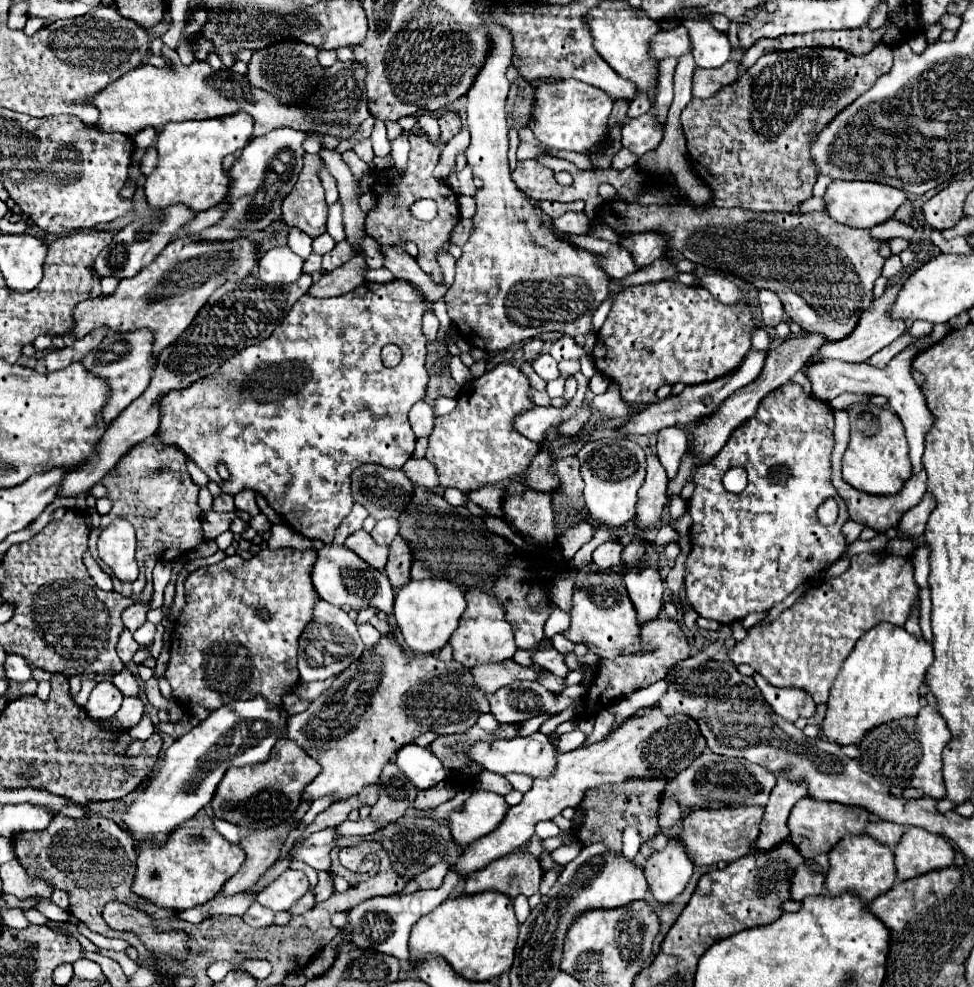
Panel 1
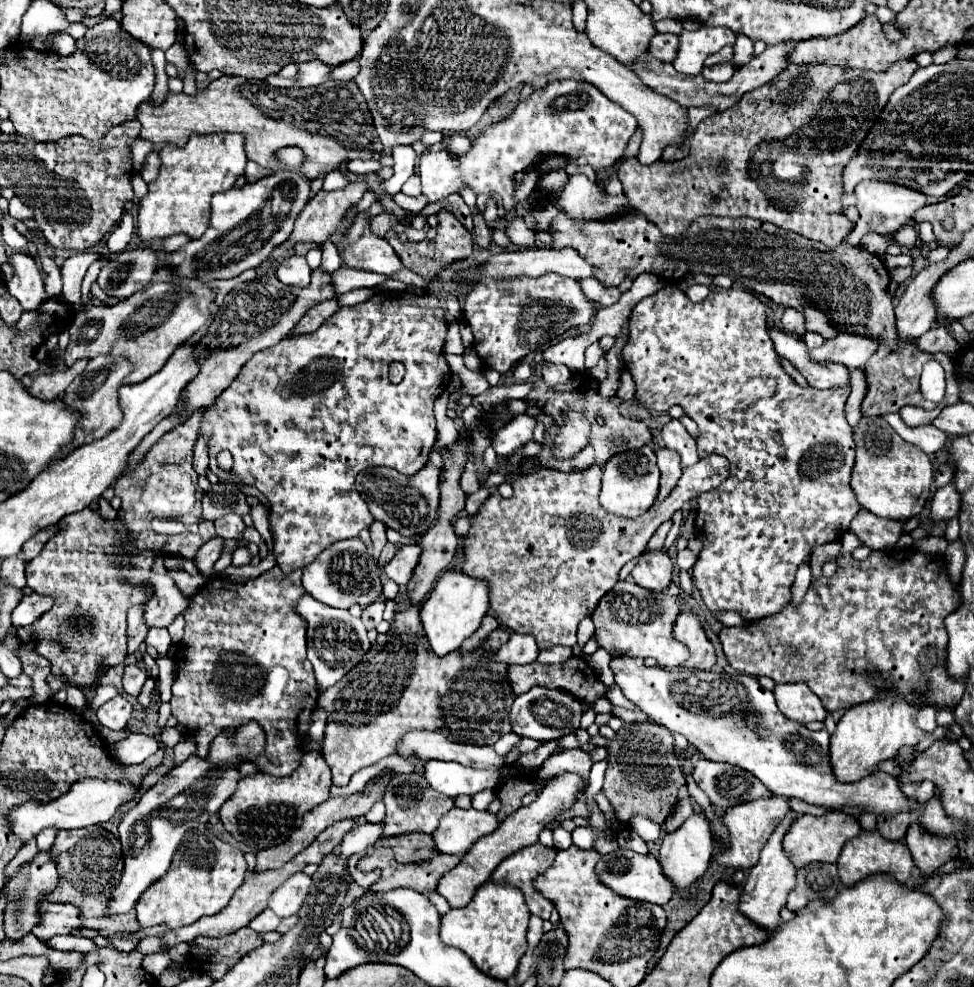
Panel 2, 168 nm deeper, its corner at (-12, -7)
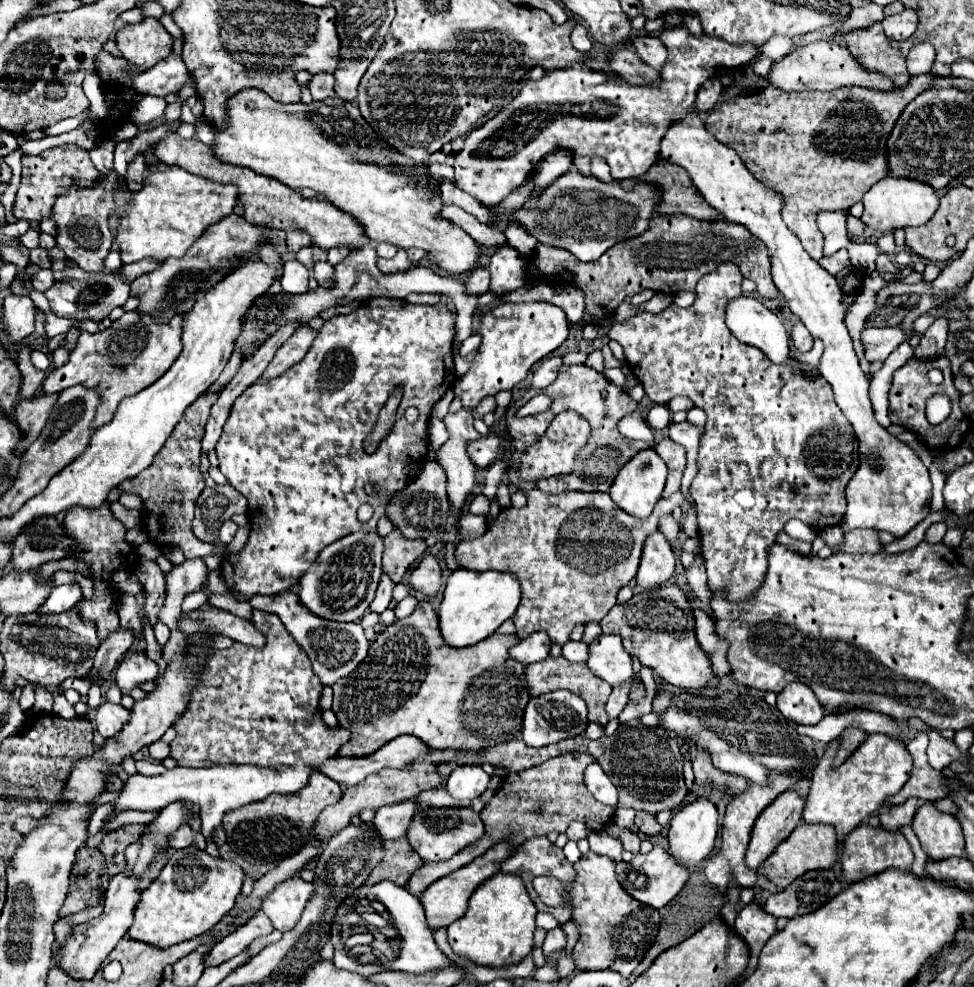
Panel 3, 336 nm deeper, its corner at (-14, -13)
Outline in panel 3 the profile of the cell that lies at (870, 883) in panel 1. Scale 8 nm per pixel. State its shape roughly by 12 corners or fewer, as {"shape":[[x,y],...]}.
{"shape":[[868,824],[842,846],[842,876],[858,882],[888,868],[910,870],[902,832]]}

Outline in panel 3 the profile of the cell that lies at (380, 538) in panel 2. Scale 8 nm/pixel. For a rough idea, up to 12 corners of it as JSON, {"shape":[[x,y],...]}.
{"shape":[[384,536],[384,572],[398,584],[426,552],[424,540]]}

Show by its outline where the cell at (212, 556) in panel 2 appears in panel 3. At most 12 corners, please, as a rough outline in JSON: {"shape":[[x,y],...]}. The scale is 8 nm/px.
{"shape":[[202,558],[184,560],[166,576],[160,622],[176,630],[186,594],[206,584]]}

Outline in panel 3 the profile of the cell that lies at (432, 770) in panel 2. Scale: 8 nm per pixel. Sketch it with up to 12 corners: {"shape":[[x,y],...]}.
{"shape":[[460,766],[446,780],[454,800],[474,800],[492,776],[482,766]]}

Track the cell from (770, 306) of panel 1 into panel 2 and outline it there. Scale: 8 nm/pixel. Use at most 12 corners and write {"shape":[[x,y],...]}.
{"shape":[[786,308],[782,326],[786,332],[804,336],[804,314]]}

